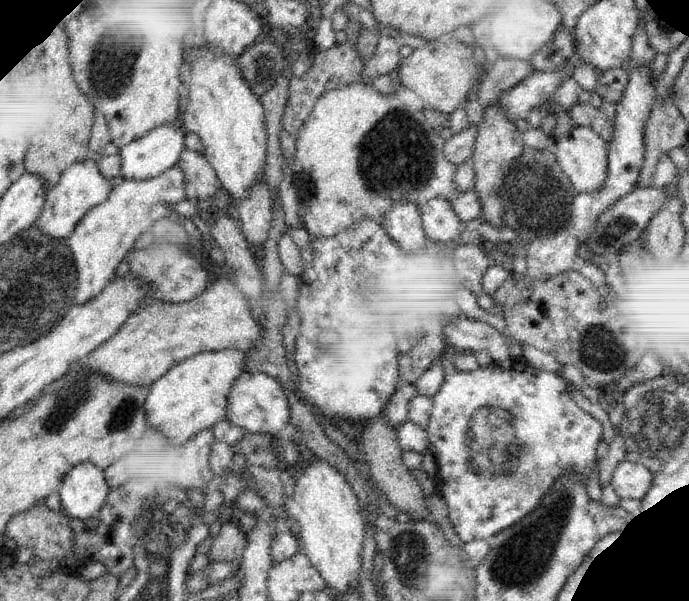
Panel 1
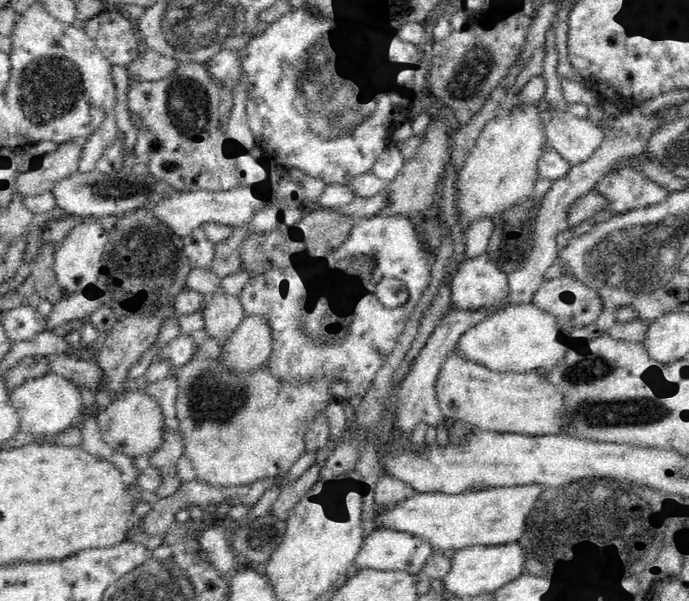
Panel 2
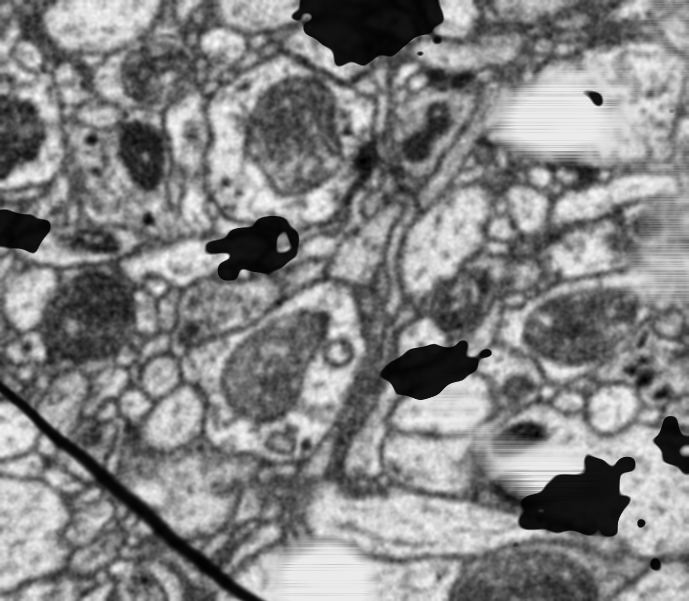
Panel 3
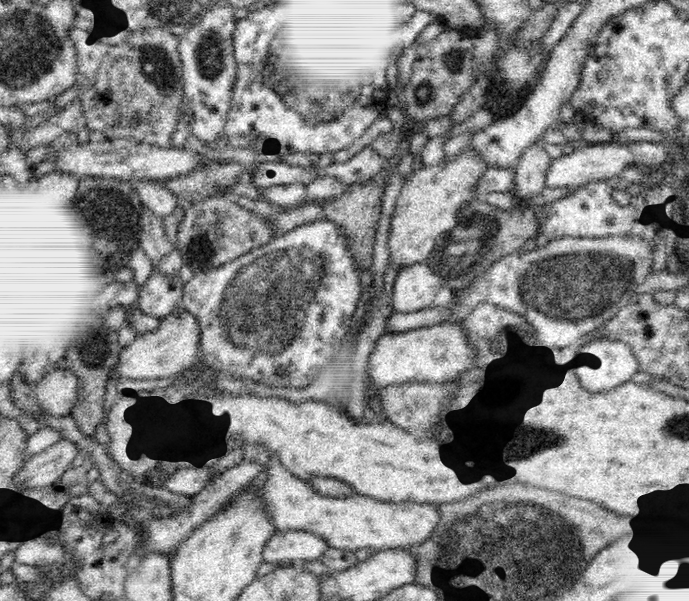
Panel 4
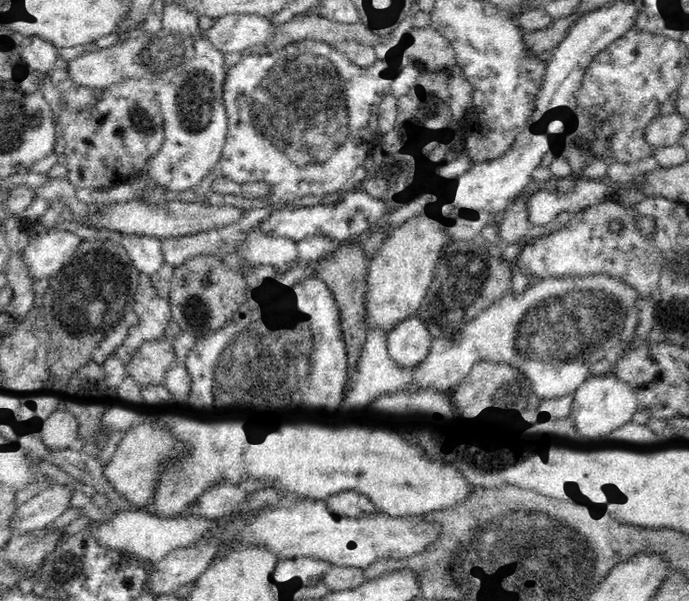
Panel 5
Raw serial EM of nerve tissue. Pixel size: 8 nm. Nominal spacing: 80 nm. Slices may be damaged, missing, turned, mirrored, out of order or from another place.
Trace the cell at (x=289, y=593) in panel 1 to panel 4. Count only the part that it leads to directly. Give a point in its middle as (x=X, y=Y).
(x=530, y=173)

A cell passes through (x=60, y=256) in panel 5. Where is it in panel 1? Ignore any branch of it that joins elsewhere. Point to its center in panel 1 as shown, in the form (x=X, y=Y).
(x=582, y=156)

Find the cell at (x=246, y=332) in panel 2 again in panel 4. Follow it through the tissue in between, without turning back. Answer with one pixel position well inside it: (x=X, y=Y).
(x=163, y=353)

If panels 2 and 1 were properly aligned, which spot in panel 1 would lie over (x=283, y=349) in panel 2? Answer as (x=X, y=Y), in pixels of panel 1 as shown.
(x=376, y=225)

